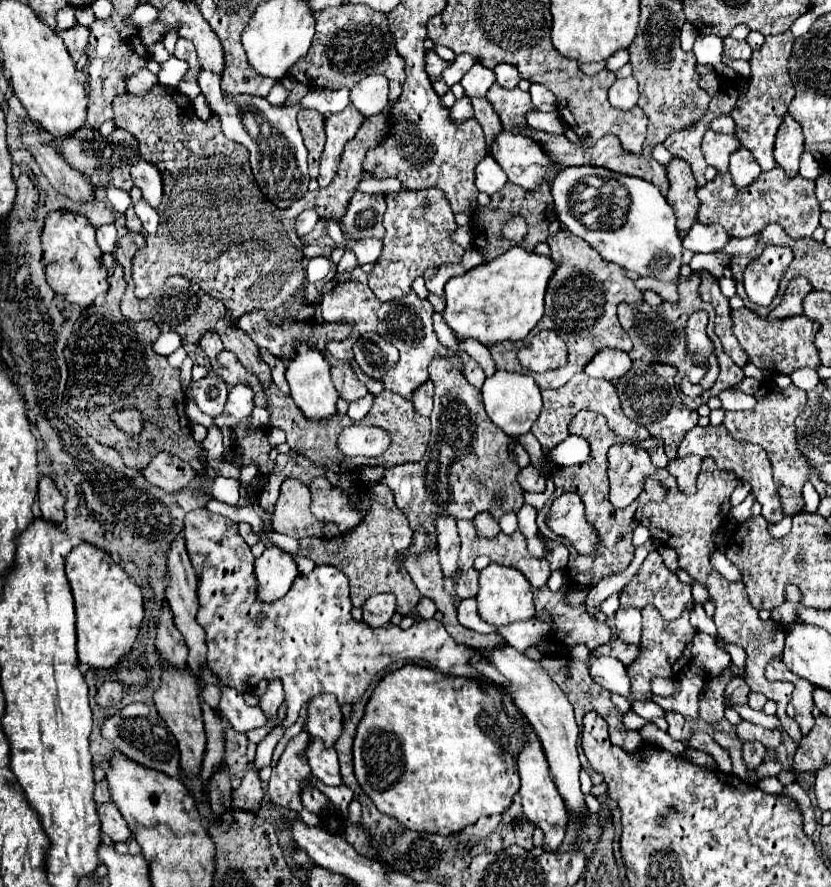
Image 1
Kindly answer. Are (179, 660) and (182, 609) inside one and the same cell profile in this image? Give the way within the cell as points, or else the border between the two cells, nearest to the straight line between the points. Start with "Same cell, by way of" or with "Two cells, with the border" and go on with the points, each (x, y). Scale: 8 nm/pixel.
Two cells, with the border (165, 601), (168, 602), (175, 625), (183, 634), (185, 643), (189, 648), (187, 664)

